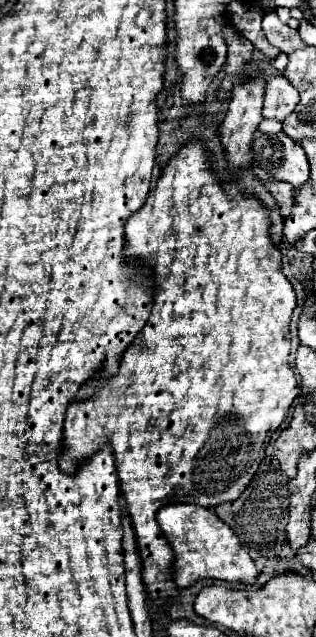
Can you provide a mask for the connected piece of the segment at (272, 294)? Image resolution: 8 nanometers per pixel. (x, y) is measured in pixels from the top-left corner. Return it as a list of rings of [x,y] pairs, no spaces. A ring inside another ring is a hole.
[[[190,137],[188,143],[172,155],[172,159],[162,167],[160,177],[156,179],[156,185],[152,191],[148,191],[146,203],[128,217],[126,221],[126,257],[130,259],[140,259],[146,265],[154,267],[154,277],[156,277],[156,293],[154,293],[154,307],[150,313],[150,319],[146,325],[146,329],[142,329],[136,339],[128,345],[126,353],[120,359],[120,367],[118,373],[112,377],[96,377],[90,379],[88,383],[84,383],[78,391],[80,401],[72,401],[68,405],[66,411],[66,423],[64,423],[64,445],[66,451],[60,457],[60,469],[66,473],[74,473],[76,465],[82,463],[86,457],[94,455],[100,445],[104,445],[110,439],[114,457],[116,457],[116,469],[118,469],[118,477],[120,477],[120,487],[122,493],[126,497],[126,507],[130,509],[130,517],[134,521],[134,529],[136,529],[136,541],[138,541],[138,551],[142,553],[142,563],[146,573],[142,573],[142,577],[146,577],[146,591],[148,595],[154,599],[156,605],[160,603],[168,603],[170,597],[176,595],[176,585],[174,581],[170,581],[170,561],[174,561],[174,557],[170,557],[170,545],[166,543],[162,531],[158,529],[156,523],[156,511],[162,505],[174,503],[174,501],[196,501],[202,507],[214,507],[218,503],[224,501],[234,501],[238,499],[238,495],[242,493],[242,489],[246,489],[246,485],[250,483],[252,475],[256,473],[262,457],[264,457],[264,447],[266,447],[266,439],[268,433],[276,431],[280,427],[280,423],[284,421],[288,407],[292,405],[294,397],[298,395],[298,385],[296,385],[296,375],[290,369],[288,363],[288,355],[290,355],[290,317],[292,311],[296,307],[296,293],[292,283],[286,279],[286,275],[282,273],[282,253],[280,247],[272,241],[270,237],[270,211],[262,205],[262,201],[256,195],[250,193],[242,193],[236,195],[234,199],[224,191],[220,179],[216,179],[216,171],[212,169],[214,161],[208,153],[208,149],[204,147],[204,143],[198,137]]]

